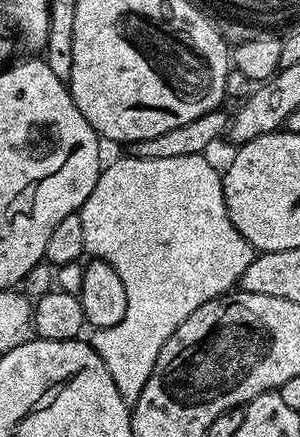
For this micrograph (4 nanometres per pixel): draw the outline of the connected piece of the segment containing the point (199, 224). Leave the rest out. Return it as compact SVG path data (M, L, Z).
M204 154L176 158L138 158L125 155L124 160L116 160L109 168L107 165L101 171L90 198L86 198L86 202L80 207L78 213L82 218L85 253L89 257L104 260L110 266L114 266L118 278L122 278L122 286L126 286L126 318L122 318L122 322L118 322L118 326L93 331L90 343L98 354L98 358L102 358L102 362L106 362L106 370L110 370L110 378L114 378L114 386L118 386L118 394L122 394L122 398L129 402L135 402L138 394L142 394L142 386L146 386L146 382L154 370L154 362L158 362L158 354L162 350L162 346L166 346L170 334L174 334L174 330L178 330L178 326L182 326L182 322L186 322L186 318L190 318L190 314L194 314L194 310L198 310L198 306L210 302L216 296L233 291L239 285L242 274L246 270L246 266L250 266L254 255L252 244L246 242L246 238L242 238L242 234L238 234L234 222L230 222L230 214L226 210L226 198L224 197L224 181L218 168L216 172L215 166L207 158L208 156Z

